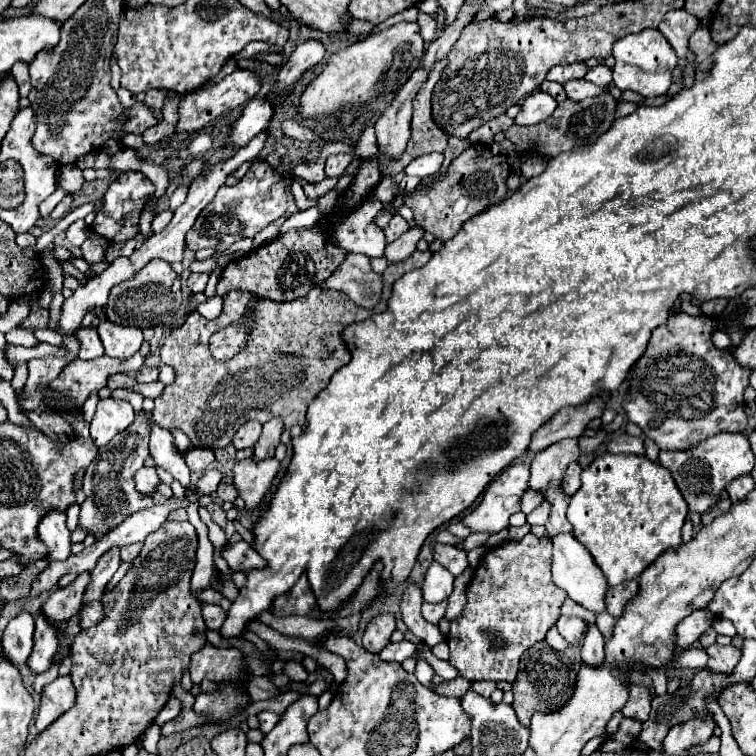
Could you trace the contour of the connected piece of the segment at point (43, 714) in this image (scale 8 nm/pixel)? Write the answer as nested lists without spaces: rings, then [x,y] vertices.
[[[59,676],[51,684],[47,684],[41,692],[41,704],[39,704],[39,712],[35,718],[37,730],[43,732],[73,704],[75,704],[75,688],[71,682],[71,676]]]

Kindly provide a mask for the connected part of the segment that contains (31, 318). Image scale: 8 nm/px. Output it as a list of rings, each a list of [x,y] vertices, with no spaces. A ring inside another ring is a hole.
[[[33,300],[31,312],[21,322],[21,326],[27,330],[35,330],[35,328],[47,328],[47,322],[49,322],[49,308],[41,308],[41,304],[37,300]]]

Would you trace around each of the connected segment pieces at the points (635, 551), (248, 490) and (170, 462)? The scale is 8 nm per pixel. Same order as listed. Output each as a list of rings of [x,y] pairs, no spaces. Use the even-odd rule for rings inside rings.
[[[599,454],[581,472],[581,488],[571,498],[567,518],[573,526],[573,536],[589,550],[595,564],[605,574],[611,586],[637,578],[661,552],[681,544],[681,528],[687,520],[687,504],[681,496],[671,472],[645,456],[635,454]]]
[[[249,456],[245,460],[235,460],[233,484],[239,488],[239,498],[245,502],[247,510],[253,510],[261,504],[277,470],[279,462],[275,458],[253,460],[253,456]]]
[[[149,416],[149,424],[151,424],[149,452],[155,458],[157,466],[165,468],[167,472],[173,474],[173,478],[177,478],[183,486],[187,486],[189,484],[189,468],[183,462],[181,452],[177,452],[175,442],[173,442],[173,436],[169,434],[169,430],[157,426],[151,416]]]

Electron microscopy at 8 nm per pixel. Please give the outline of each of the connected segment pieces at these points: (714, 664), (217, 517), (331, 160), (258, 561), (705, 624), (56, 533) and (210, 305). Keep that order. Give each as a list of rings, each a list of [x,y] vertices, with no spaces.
[[[719,644],[709,646],[707,654],[709,654],[707,668],[721,672],[721,674],[731,674],[741,658],[741,650],[733,648],[733,646],[719,646]]]
[[[215,502],[207,504],[207,510],[209,510],[209,514],[213,516],[213,522],[217,522],[221,528],[225,528],[225,524],[227,524],[227,518],[225,518],[225,510],[223,510],[219,504],[215,504]]]
[[[335,154],[335,156],[329,156],[327,158],[327,166],[325,166],[325,172],[327,176],[339,176],[351,162],[351,156],[349,154]]]
[[[239,540],[235,544],[225,544],[223,558],[227,560],[231,570],[241,570],[241,572],[265,566],[265,560],[245,540]]]
[[[695,610],[695,612],[691,612],[689,616],[685,616],[679,624],[677,624],[677,638],[675,638],[675,642],[677,642],[677,648],[681,648],[681,650],[685,650],[685,648],[691,648],[697,640],[699,640],[699,636],[707,630],[707,628],[711,628],[711,622],[713,622],[713,614],[711,612],[703,612],[703,610]]]
[[[49,512],[39,524],[39,538],[49,548],[49,560],[71,556],[71,532],[65,528],[65,512]]]
[[[213,296],[213,298],[207,298],[203,304],[199,304],[197,312],[201,316],[205,316],[207,320],[217,320],[221,316],[221,310],[223,310],[223,300],[219,296]]]

